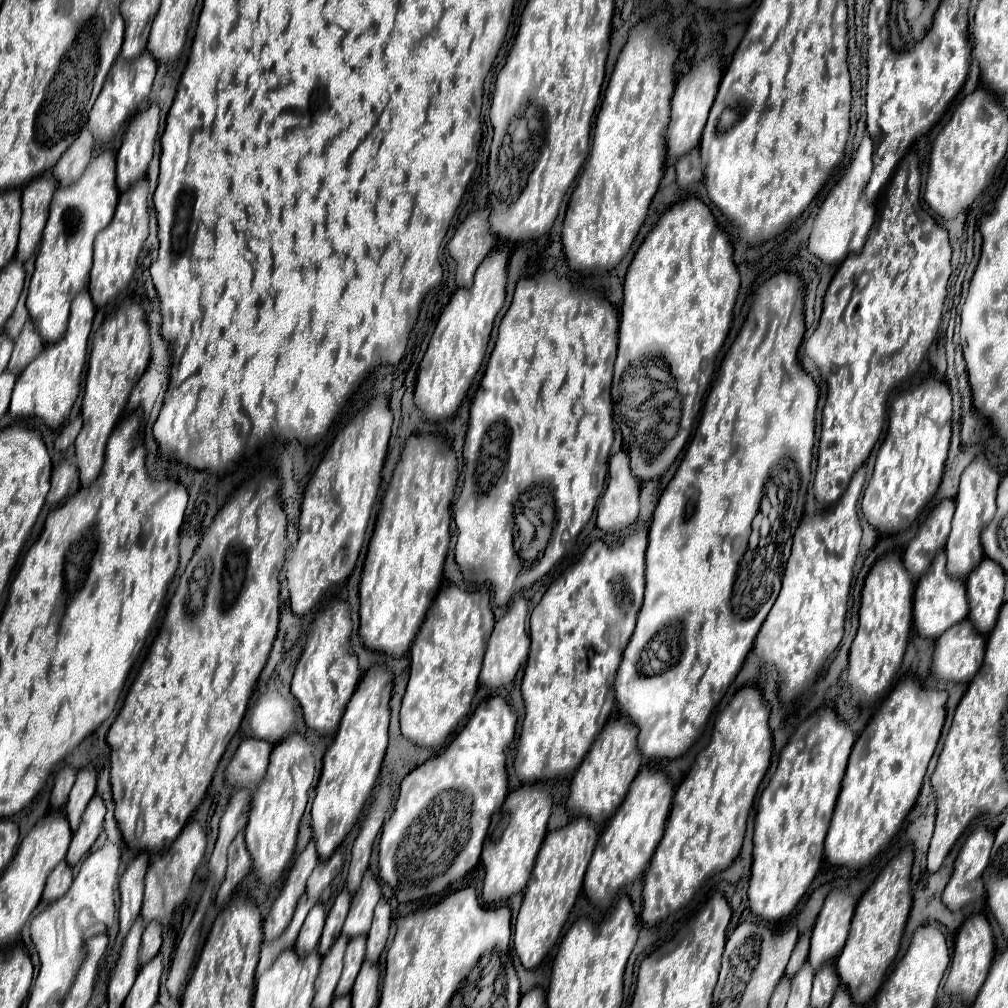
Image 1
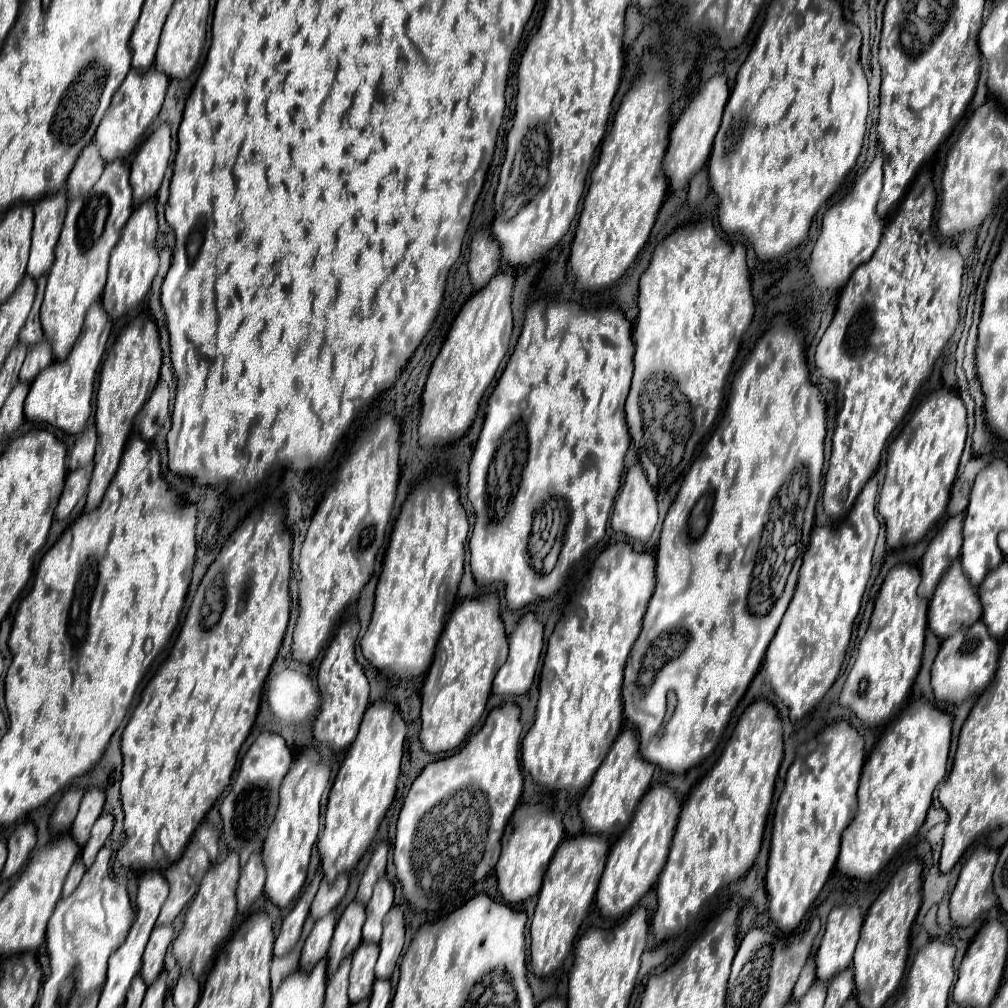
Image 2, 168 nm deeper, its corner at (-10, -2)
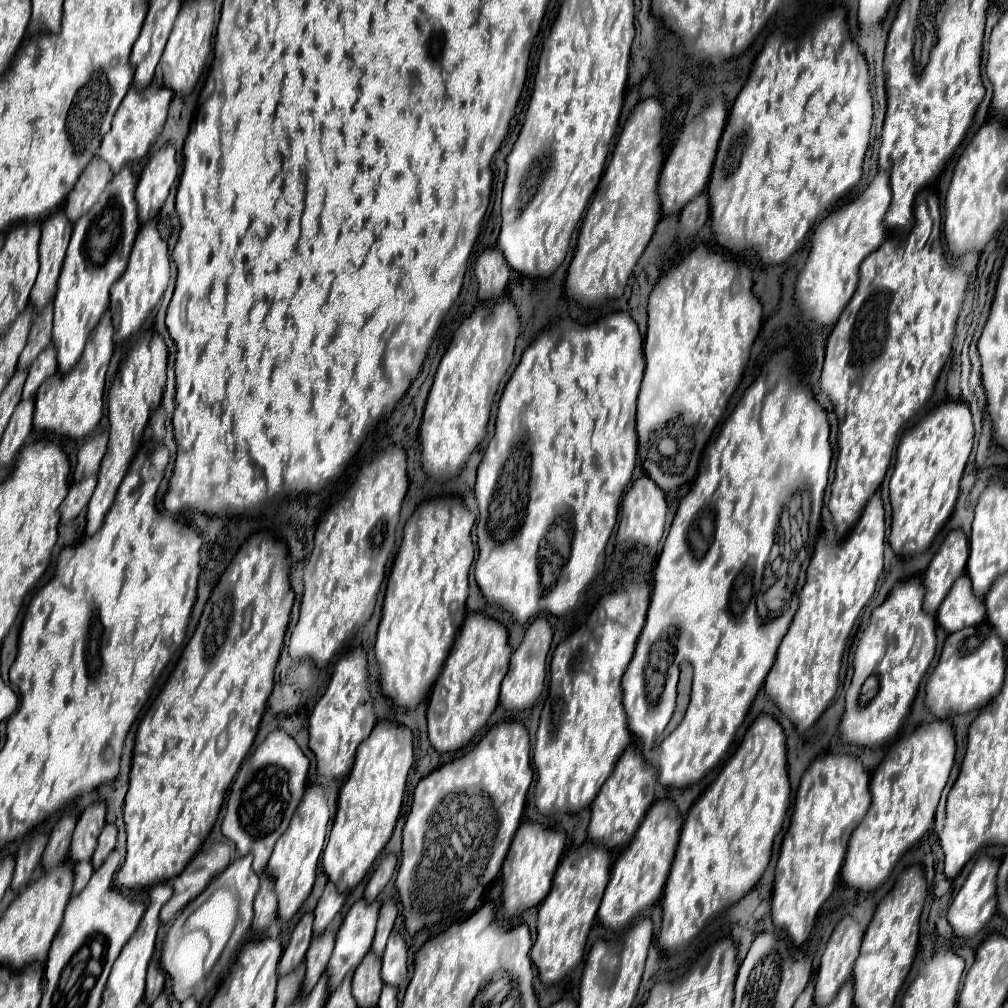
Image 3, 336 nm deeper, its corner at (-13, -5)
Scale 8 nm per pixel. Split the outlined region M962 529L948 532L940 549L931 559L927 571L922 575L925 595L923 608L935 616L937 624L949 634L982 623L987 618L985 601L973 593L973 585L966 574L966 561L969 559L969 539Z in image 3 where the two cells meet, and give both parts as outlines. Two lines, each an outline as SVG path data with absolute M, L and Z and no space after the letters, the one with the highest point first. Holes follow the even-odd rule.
M962 529L948 532L922 575L925 588L923 608L932 616L937 615L942 600L948 595L955 580L966 572L966 561L970 553L969 539L966 536Z
M968 574L959 576L938 608L937 624L949 634L982 623L987 618L985 601L973 593Z

